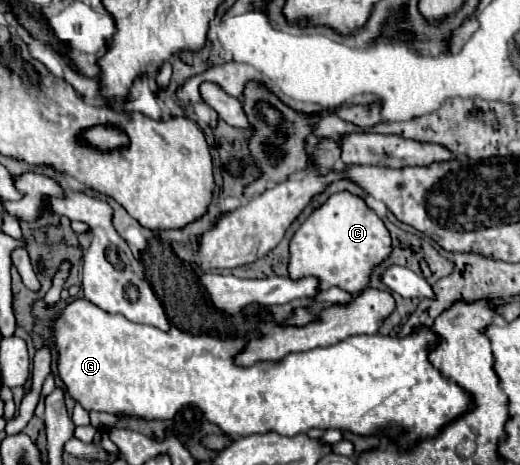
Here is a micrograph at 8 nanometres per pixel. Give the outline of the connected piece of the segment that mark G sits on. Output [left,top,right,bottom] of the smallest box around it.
[50,298,470,448]

